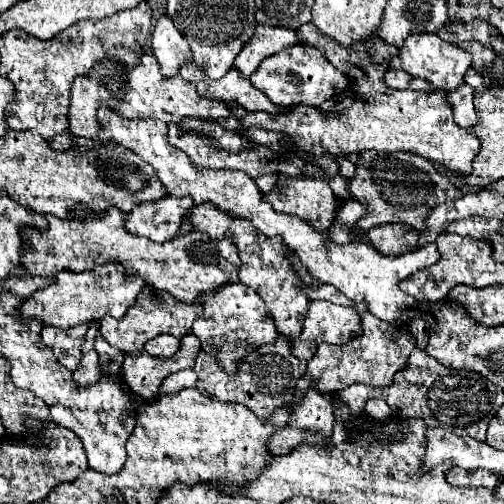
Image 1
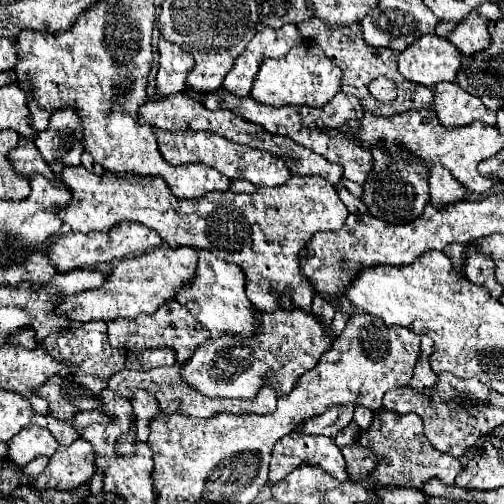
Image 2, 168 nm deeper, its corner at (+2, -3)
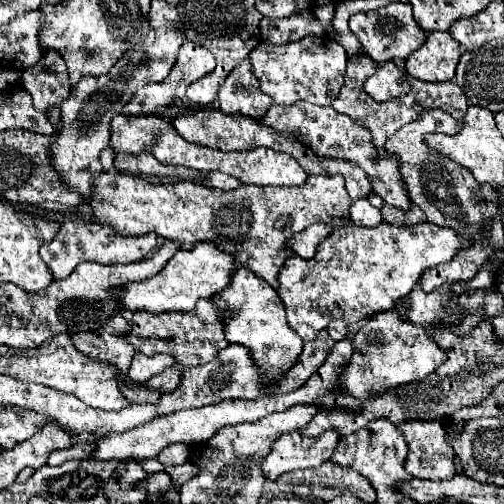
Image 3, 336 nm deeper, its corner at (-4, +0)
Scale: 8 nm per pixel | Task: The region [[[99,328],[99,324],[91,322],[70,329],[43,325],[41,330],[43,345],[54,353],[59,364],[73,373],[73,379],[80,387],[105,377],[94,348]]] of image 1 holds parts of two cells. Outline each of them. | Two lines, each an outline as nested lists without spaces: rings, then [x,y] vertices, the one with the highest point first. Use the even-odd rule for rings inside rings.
[[[89,323],[86,338],[83,339],[82,359],[77,370],[73,372],[73,379],[80,387],[94,384],[98,382],[100,378],[105,377],[101,364],[99,364],[98,353],[96,353],[94,348],[94,341],[96,334],[99,333],[99,328],[99,324]]]
[[[82,324],[70,329],[55,329],[43,325],[41,337],[43,345],[48,346],[54,357],[69,372],[75,372],[82,359],[83,339],[86,338],[89,324]]]

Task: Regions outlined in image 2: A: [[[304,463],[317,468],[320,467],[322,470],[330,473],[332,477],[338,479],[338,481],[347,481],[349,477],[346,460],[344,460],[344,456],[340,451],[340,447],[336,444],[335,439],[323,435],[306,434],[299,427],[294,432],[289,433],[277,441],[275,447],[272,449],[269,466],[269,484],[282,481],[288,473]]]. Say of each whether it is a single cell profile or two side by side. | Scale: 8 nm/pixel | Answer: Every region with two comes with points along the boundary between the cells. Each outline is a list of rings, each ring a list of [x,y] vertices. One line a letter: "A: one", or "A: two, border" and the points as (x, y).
A: one

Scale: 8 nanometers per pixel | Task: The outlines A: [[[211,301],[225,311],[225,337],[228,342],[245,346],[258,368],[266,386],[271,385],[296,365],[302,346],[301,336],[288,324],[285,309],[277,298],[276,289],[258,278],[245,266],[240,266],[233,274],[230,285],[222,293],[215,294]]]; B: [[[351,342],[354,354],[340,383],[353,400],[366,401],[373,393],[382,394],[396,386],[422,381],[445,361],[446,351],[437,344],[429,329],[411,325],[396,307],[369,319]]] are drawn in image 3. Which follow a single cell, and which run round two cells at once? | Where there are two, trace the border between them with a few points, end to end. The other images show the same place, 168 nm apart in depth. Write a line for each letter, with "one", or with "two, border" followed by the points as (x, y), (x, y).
A: one
B: one

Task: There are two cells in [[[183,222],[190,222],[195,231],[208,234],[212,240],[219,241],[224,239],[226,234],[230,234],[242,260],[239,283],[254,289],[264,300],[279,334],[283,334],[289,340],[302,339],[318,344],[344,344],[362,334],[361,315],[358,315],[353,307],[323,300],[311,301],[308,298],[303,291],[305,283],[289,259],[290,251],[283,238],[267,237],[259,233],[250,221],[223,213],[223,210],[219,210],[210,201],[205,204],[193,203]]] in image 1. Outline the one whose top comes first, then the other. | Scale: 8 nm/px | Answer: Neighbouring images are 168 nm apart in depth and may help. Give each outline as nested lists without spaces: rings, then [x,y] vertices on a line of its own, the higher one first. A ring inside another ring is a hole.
[[[210,201],[205,204],[193,203],[183,222],[190,222],[195,231],[208,234],[212,240],[219,241],[224,239],[226,234],[230,234],[242,260],[239,283],[254,289],[254,292],[264,300],[279,334],[283,334],[289,340],[299,339],[311,300],[303,291],[305,283],[289,259],[290,251],[283,238],[267,237],[259,233],[250,221],[223,213],[223,210],[219,210]]]
[[[310,301],[299,339],[318,344],[344,344],[362,334],[361,315],[333,302]]]

